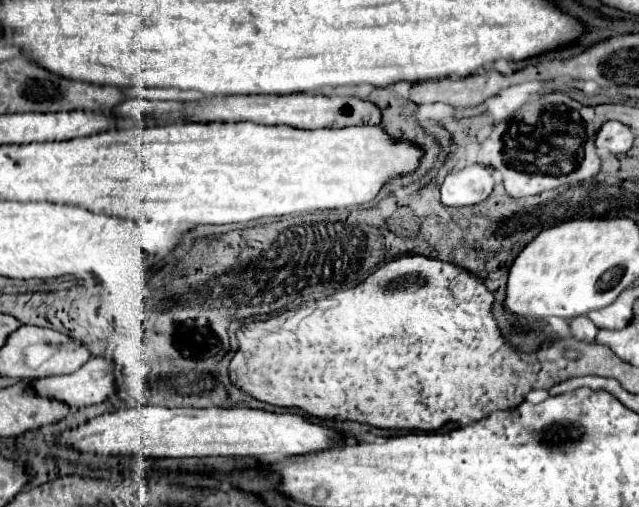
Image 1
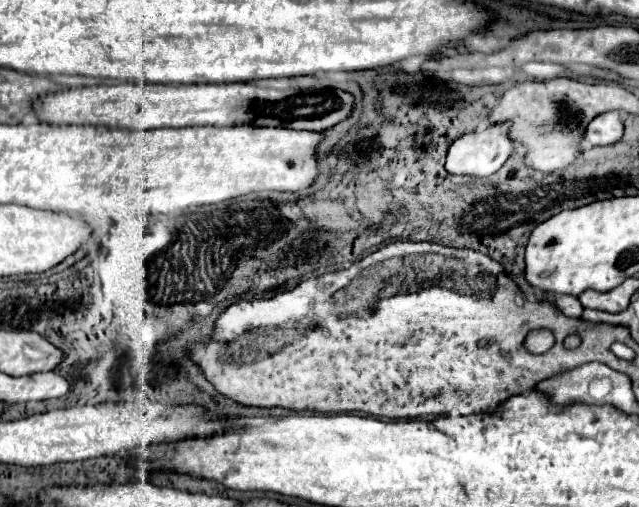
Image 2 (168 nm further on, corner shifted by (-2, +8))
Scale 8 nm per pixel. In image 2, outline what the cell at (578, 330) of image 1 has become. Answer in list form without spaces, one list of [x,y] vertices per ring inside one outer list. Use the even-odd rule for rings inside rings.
[[[561,294],[555,298],[555,306],[569,318],[581,318],[581,312],[583,312],[583,306],[581,302],[575,298],[575,296],[567,296],[567,294]]]

